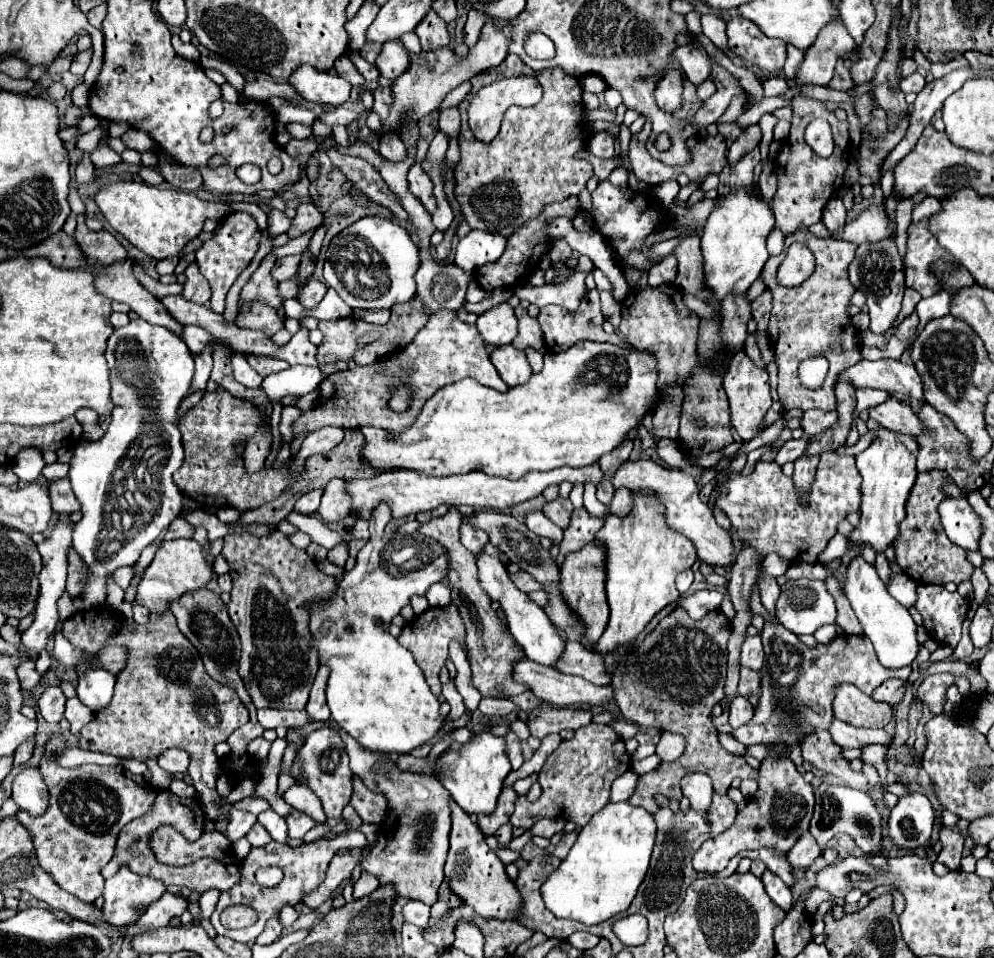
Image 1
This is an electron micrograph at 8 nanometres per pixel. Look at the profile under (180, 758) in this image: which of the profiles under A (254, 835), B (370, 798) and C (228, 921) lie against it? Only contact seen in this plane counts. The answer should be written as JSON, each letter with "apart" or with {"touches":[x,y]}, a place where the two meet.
{"A":"apart","B":"apart","C":"apart"}

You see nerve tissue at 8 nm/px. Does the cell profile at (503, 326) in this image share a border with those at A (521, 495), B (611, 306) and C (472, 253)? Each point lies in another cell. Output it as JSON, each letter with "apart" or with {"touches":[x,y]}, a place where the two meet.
{"A":"apart","B":"apart","C":"apart"}

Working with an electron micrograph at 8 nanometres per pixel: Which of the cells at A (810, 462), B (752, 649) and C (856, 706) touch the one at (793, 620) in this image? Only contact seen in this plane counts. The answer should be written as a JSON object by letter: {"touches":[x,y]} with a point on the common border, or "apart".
{"A":"apart","B":"apart","C":"apart"}

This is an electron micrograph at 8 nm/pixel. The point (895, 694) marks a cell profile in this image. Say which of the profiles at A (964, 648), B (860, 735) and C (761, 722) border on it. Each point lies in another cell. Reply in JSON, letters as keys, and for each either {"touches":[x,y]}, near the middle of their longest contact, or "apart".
{"A":"apart","B":"apart","C":{"touches":[886,680]}}

